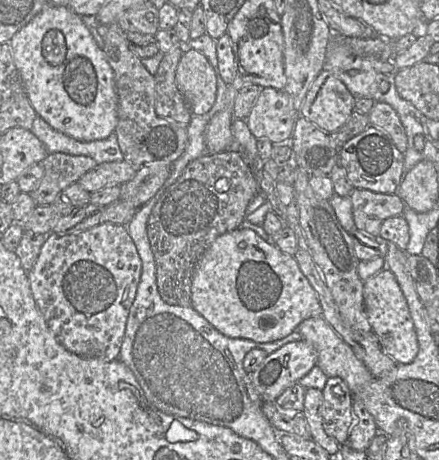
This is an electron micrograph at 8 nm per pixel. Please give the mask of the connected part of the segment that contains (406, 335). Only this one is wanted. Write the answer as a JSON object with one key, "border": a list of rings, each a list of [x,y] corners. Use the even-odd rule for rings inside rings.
{"border":[[[383,269],[366,280],[363,286],[363,298],[369,324],[377,335],[383,352],[398,364],[411,363],[419,350],[417,335],[407,301],[394,274],[388,269]]]}

